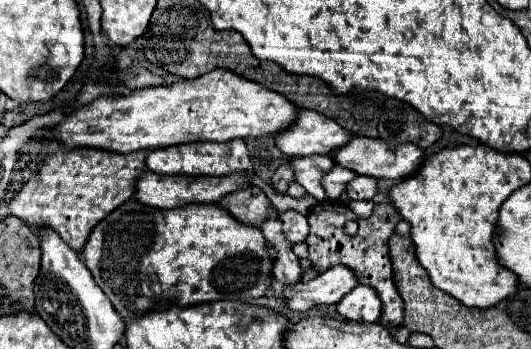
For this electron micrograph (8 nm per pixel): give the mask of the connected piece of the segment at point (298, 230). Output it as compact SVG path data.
M287 210L279 214L279 220L283 224L283 234L291 244L297 242L305 242L307 234L309 234L309 226L307 226L307 216L295 210Z

